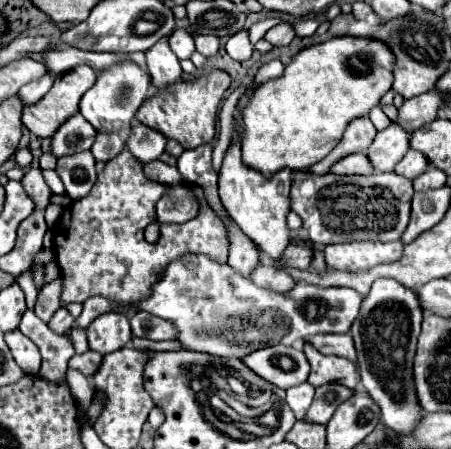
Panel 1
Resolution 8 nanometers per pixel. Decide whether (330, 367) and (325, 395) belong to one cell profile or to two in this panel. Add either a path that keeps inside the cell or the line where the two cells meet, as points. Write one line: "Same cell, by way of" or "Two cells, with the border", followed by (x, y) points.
Two cells, with the border (315, 387), (324, 386), (324, 384), (339, 382), (345, 384), (349, 389), (352, 389), (354, 391)

